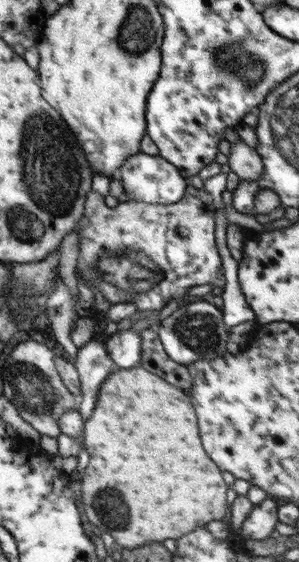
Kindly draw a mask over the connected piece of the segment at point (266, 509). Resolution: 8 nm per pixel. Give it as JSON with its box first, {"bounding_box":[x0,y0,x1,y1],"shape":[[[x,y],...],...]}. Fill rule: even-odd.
{"bounding_box":[236,496,278,540],"shape":[[[267,496],[260,503],[252,505],[249,515],[242,521],[240,531],[236,533],[242,539],[261,540],[269,537],[278,519],[276,518],[277,503],[271,496]]]}

